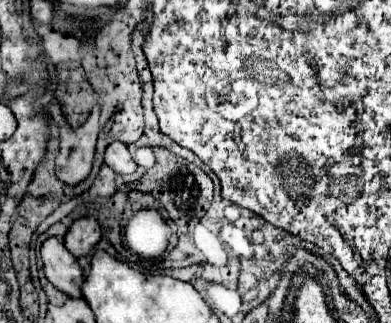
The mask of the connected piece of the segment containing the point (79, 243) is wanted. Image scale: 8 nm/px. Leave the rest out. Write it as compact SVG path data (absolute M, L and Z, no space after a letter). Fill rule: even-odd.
M80 218L70 226L68 234L64 236L64 246L74 258L80 258L86 256L100 242L100 238L102 234L96 218Z

